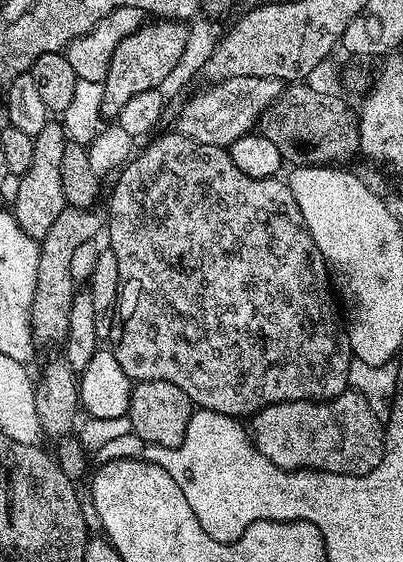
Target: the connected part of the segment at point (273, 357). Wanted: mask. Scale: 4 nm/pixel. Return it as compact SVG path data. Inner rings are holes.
M177 130L159 137L141 153L138 151L116 173L115 178L117 181L113 184L113 193L109 196L109 220L107 216L107 229L110 232L108 251L113 252L117 248L137 248L139 244L145 244L149 248L147 250L149 254L151 250L153 254L159 254L163 260L161 264L169 268L169 288L171 288L169 292L177 294L179 290L181 294L181 296L175 296L175 302L177 302L177 310L181 310L181 316L183 316L183 334L181 338L167 338L167 344L163 344L163 358L131 358L131 356L125 356L125 350L119 356L115 356L119 366L123 366L130 380L171 382L171 386L179 386L179 390L183 390L183 394L187 394L197 408L215 410L219 414L234 418L249 415L252 417L260 413L262 408L272 404L296 400L330 400L350 387L349 371L354 354L349 348L349 333L343 323L334 289L331 287L329 269L325 267L325 259L319 254L319 246L315 246L315 238L311 238L303 222L299 202L295 202L289 185L284 179L247 178L247 174L243 174L239 166L231 162L226 149L204 145L203 142L182 136Z

